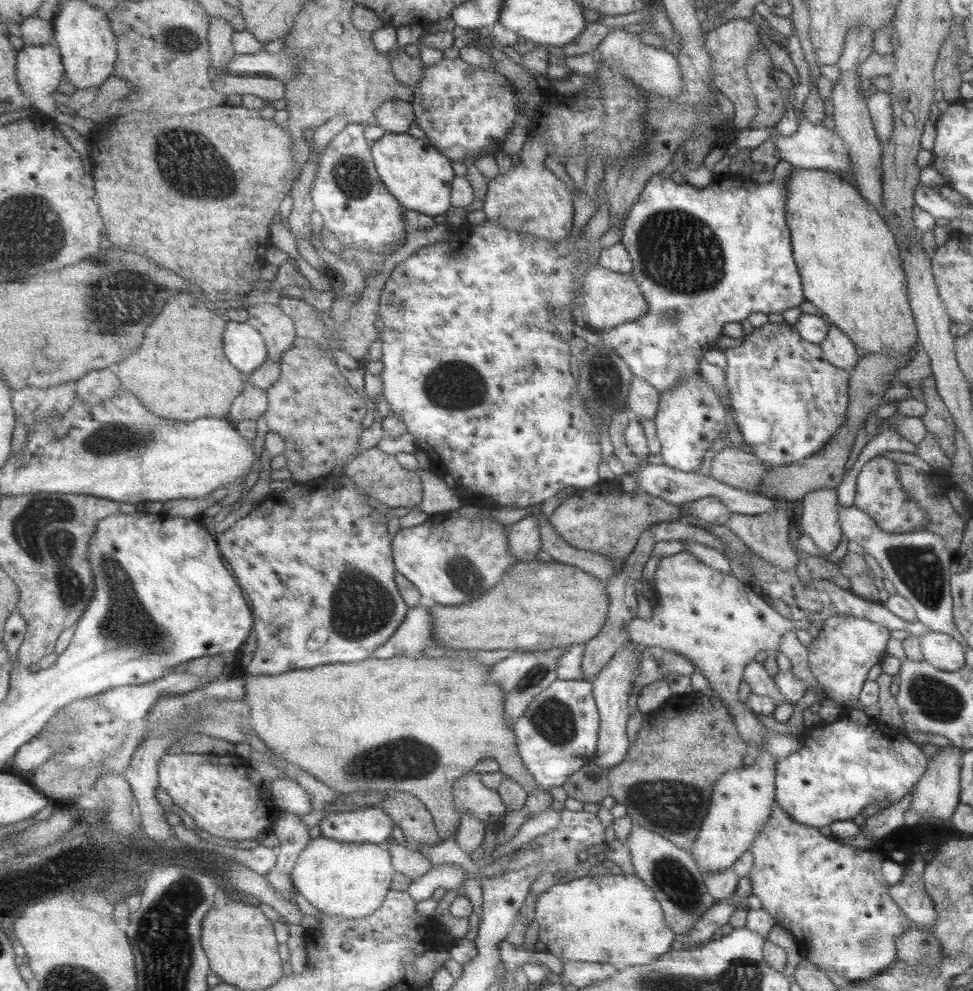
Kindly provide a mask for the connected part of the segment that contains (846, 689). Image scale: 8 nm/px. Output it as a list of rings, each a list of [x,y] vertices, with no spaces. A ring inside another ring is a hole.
[[[834,614],[820,624],[818,637],[808,646],[808,663],[826,698],[841,704],[858,698],[861,685],[873,664],[879,664],[886,650],[889,630],[863,618]]]

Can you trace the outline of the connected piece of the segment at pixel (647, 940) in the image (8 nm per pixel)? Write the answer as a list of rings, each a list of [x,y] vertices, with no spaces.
[[[633,872],[620,875],[602,875],[596,874],[591,876],[578,876],[576,878],[568,877],[565,882],[559,882],[552,886],[547,893],[542,894],[537,901],[536,920],[540,926],[540,942],[544,943],[548,948],[548,953],[553,954],[561,963],[577,963],[577,962],[595,962],[612,965],[617,971],[631,966],[640,966],[653,963],[661,954],[668,952],[675,936],[669,927],[665,924],[662,908],[659,906],[653,891],[634,875]]]

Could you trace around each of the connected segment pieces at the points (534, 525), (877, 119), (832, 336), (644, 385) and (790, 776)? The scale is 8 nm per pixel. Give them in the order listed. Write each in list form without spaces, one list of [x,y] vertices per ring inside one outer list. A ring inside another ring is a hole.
[[[527,516],[513,526],[506,528],[512,553],[518,562],[536,561],[537,552],[542,550],[542,530],[535,516]]]
[[[877,90],[866,98],[866,106],[873,128],[876,130],[875,136],[882,145],[888,141],[894,127],[893,114],[895,109],[891,102],[891,96]]]
[[[829,324],[826,337],[818,345],[822,357],[837,368],[849,371],[858,361],[856,346],[833,324]]]
[[[633,375],[627,393],[626,406],[637,418],[653,419],[659,393],[646,380]]]
[[[844,709],[835,721],[805,727],[799,734],[799,740],[803,742],[799,750],[786,754],[776,762],[775,800],[790,820],[816,829],[836,820],[852,820],[866,806],[877,804],[881,809],[896,803],[913,789],[930,759],[927,748],[918,747],[905,735],[901,737],[900,730],[888,727],[880,720],[868,717],[864,711],[855,709]]]

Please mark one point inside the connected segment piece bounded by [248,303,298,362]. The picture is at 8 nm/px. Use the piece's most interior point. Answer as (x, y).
(278, 328)

